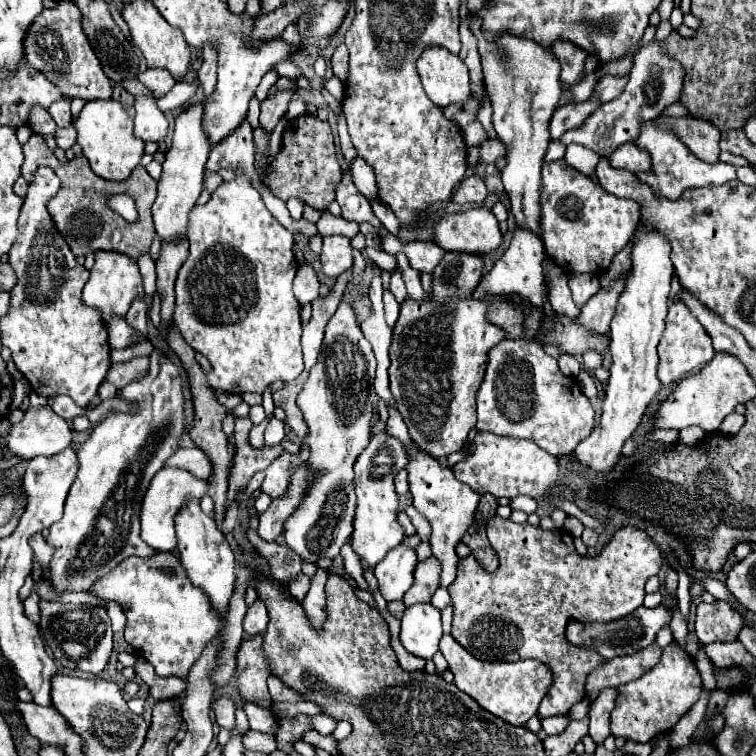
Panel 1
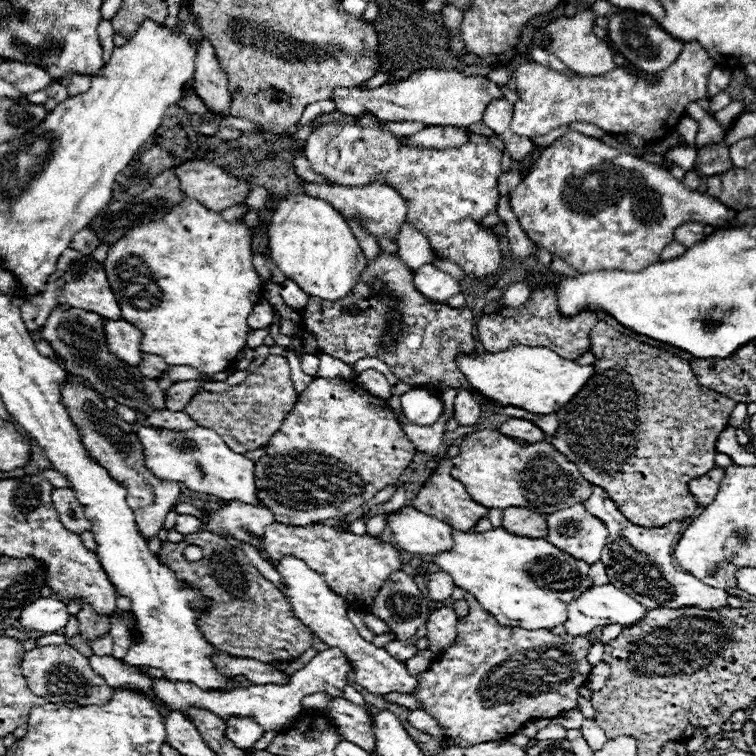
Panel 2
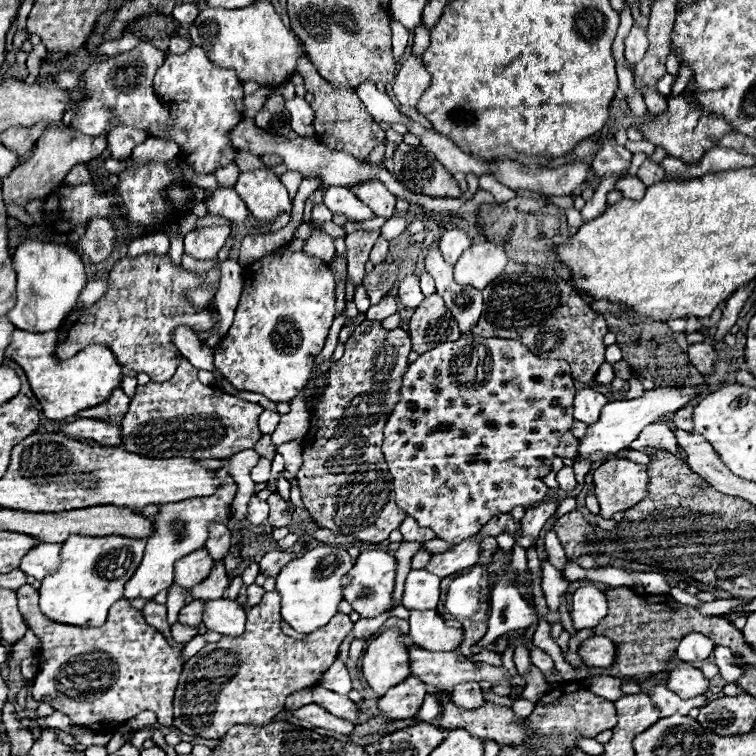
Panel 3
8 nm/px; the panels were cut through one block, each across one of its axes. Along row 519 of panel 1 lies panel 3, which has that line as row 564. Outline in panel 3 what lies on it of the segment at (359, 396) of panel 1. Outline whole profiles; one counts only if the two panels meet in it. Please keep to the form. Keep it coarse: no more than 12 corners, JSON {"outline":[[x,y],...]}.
{"outline":[[320,544],[276,576],[282,620],[326,626],[354,560]]}

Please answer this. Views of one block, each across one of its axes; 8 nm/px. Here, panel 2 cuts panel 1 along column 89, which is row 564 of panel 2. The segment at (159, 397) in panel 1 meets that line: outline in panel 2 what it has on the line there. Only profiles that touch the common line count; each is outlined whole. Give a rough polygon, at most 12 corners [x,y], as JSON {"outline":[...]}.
{"outline":[[494,528],[434,562],[502,626],[552,630],[590,566]]}

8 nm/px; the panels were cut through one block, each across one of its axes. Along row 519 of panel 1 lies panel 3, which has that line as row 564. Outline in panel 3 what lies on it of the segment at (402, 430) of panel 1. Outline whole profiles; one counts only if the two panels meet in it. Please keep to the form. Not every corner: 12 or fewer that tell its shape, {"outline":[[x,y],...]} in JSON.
{"outline":[[476,536],[446,552],[432,554],[426,570],[446,578],[474,566]]}

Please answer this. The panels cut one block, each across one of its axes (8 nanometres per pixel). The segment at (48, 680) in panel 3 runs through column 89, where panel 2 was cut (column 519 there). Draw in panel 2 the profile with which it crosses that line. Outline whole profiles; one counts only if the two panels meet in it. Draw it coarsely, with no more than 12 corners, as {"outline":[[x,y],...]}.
{"outline":[[472,594],[410,692],[446,748],[576,708],[588,636],[502,626]]}

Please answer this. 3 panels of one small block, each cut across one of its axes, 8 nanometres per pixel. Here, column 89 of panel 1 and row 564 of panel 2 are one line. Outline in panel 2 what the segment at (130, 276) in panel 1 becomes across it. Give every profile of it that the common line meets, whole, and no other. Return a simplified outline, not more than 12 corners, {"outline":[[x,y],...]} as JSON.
{"outline":[[302,560],[278,566],[294,614],[340,648],[372,694],[418,686],[406,666],[360,638],[340,600]]}

